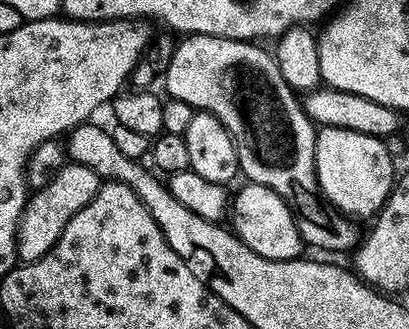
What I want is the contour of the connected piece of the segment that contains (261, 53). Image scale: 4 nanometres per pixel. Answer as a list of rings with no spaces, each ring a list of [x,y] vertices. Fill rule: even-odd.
[[[189,35],[172,52],[168,69],[164,72],[164,88],[173,100],[189,104],[193,110],[214,114],[222,122],[238,150],[238,162],[245,181],[270,186],[291,208],[294,209],[300,237],[309,249],[321,248],[324,252],[348,252],[359,245],[362,232],[356,229],[357,221],[336,211],[320,194],[320,183],[316,181],[316,134],[317,125],[304,112],[303,103],[297,93],[282,78],[275,55],[256,42],[231,40],[225,36]]]

